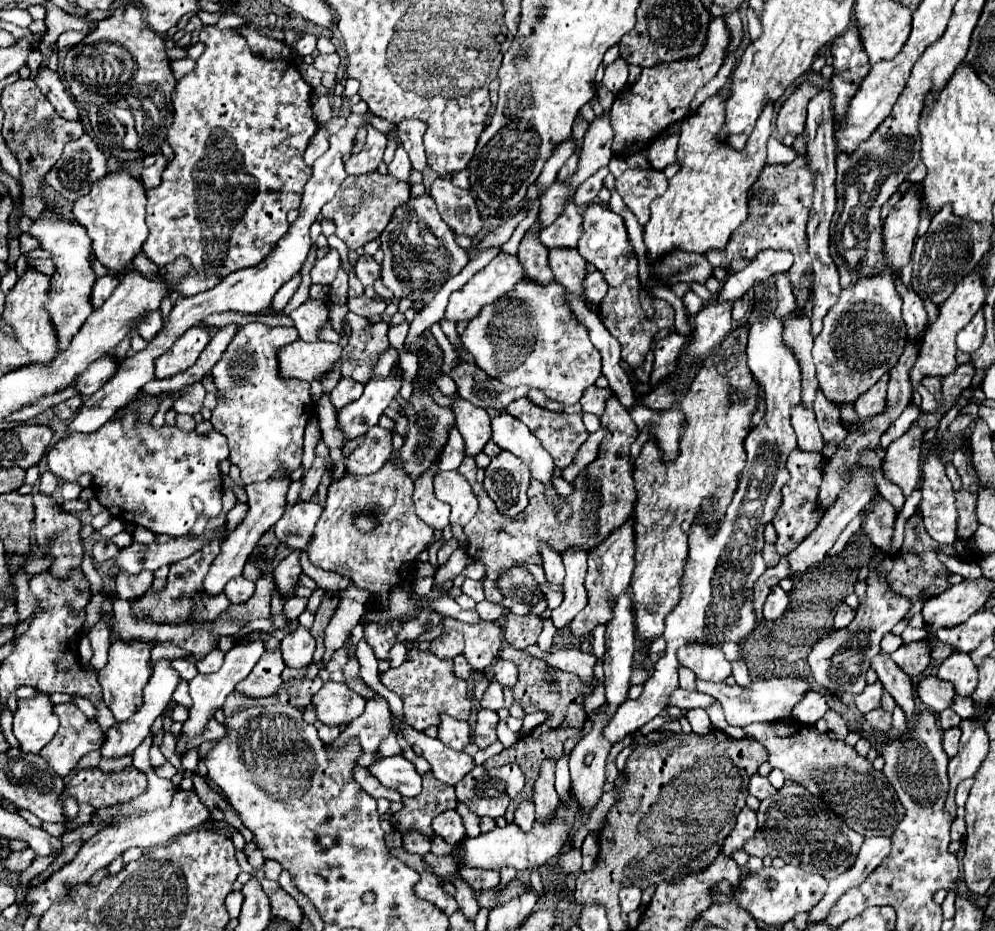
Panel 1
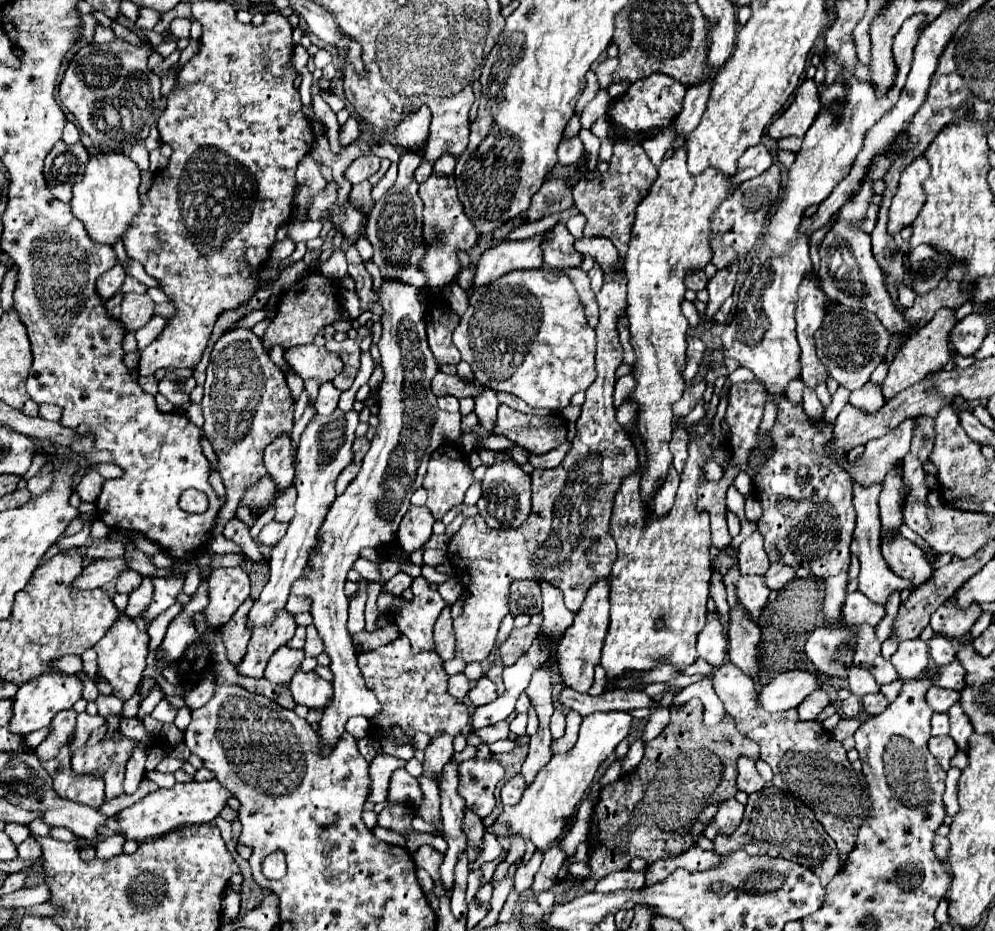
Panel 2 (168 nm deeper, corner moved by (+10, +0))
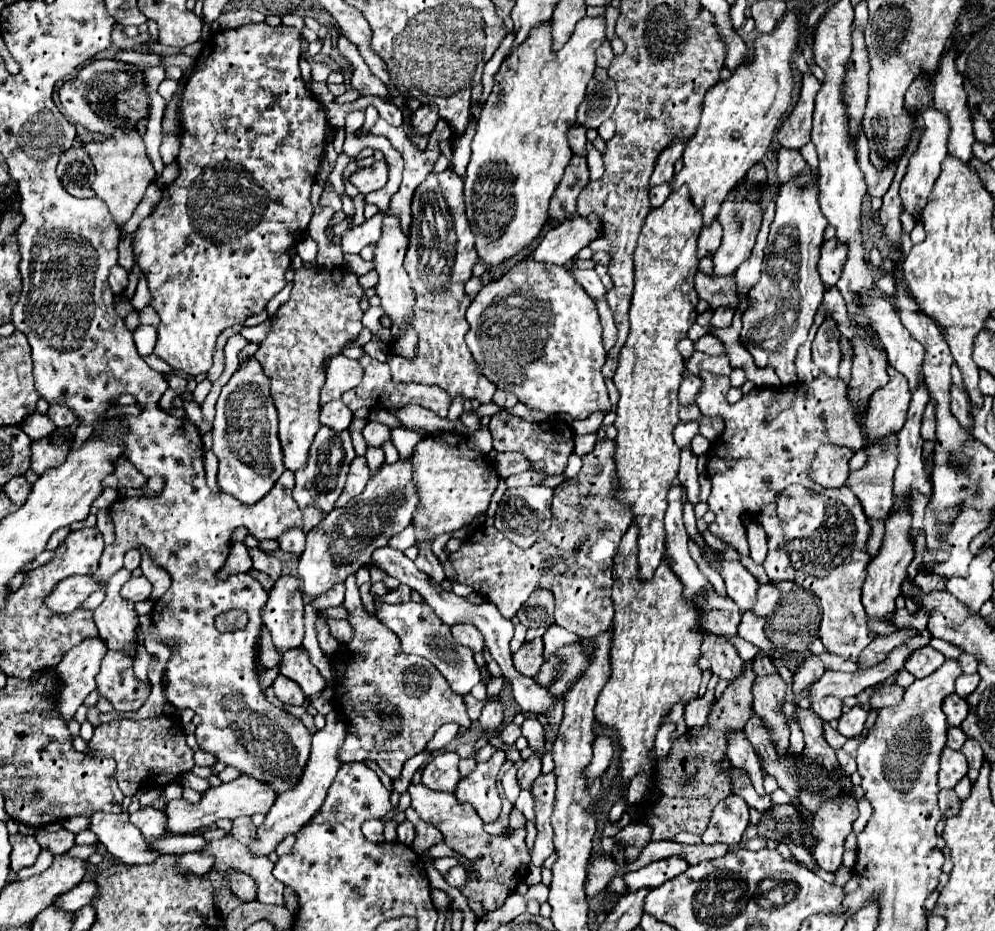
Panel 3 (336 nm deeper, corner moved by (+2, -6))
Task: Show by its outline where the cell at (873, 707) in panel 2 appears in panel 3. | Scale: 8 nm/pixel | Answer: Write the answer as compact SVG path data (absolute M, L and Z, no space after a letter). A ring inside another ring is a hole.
M896 683L892 685L884 685L880 689L876 689L872 695L870 695L870 705L874 709L882 709L882 707L894 707L898 705L898 701L902 701L902 695L904 695L904 689Z

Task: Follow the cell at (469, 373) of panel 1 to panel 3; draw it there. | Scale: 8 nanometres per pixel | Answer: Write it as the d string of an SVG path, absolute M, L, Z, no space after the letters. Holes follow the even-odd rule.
M364 355L360 359L362 367L364 367L364 379L358 387L354 387L352 391L346 391L342 395L344 405L350 411L358 411L362 407L370 409L370 411L378 411L378 409L386 409L386 411L394 411L400 409L404 405L420 405L432 413L436 413L438 417L446 417L452 399L446 397L446 393L442 393L442 389L434 389L434 387L424 387L424 385L394 385L394 381L390 381L390 369L386 363L380 363L368 355Z

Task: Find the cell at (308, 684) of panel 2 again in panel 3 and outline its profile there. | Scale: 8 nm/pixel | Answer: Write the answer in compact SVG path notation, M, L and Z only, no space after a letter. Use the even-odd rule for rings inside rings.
M302 645L282 653L280 675L298 683L306 697L310 697L314 693L320 693L326 687L326 681L322 679L318 669L310 663L310 655Z

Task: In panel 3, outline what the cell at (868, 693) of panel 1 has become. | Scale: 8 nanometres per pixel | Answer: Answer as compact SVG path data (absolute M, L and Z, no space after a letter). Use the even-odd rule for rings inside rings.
M856 705L838 719L838 733L844 737L854 737L854 735L862 733L864 721L866 721L866 711Z

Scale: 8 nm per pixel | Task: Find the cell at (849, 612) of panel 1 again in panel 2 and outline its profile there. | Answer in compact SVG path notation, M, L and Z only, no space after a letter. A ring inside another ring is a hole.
M850 593L842 605L842 615L840 619L844 621L844 625L876 625L880 619L884 617L884 607L882 605L874 605L868 599L864 599L862 593Z

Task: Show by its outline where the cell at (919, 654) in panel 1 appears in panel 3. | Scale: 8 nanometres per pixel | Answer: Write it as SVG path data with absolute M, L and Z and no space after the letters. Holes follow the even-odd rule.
M926 647L926 649L920 649L918 653L914 653L914 657L910 657L910 661L906 661L906 671L910 671L916 679L922 679L930 673L934 673L942 663L946 661L946 657L932 649L932 647Z

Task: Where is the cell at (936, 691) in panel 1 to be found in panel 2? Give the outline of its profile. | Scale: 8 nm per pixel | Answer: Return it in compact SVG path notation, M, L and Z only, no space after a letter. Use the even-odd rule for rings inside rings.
M930 687L926 693L926 701L936 713L946 713L958 699L960 699L960 693L954 693L942 687Z

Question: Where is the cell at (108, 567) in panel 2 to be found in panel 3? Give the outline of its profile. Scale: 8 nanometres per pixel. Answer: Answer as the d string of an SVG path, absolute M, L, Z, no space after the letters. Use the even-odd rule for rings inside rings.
M70 575L62 579L48 597L44 597L44 605L52 613L70 613L80 607L80 603L96 589L98 585L94 583L92 577L82 577L82 575Z

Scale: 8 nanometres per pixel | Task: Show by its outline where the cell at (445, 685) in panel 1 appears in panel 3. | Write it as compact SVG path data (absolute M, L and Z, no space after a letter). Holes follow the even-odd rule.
M352 573L346 579L346 599L344 599L344 609L348 611L348 623L352 624L352 639L350 643L340 645L338 659L334 665L336 673L336 683L334 683L334 701L336 701L336 711L340 717L348 719L346 723L346 739L338 751L340 763L352 763L352 761L374 761L390 779L396 779L402 771L402 765L406 759L414 757L416 753L424 751L434 733L438 731L440 725L458 721L462 727L470 727L470 719L466 713L466 705L458 693L450 689L446 679L440 675L440 671L430 665L430 661L420 659L416 655L408 655L400 649L398 637L390 633L372 613L366 611L360 599L360 591L356 585L356 575ZM376 703L384 703L392 709L390 715L380 715L374 707Z

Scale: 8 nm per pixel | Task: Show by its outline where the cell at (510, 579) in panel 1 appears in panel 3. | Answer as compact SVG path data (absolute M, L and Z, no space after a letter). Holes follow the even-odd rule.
M536 589L518 611L524 627L550 627L554 623L554 595L548 589Z

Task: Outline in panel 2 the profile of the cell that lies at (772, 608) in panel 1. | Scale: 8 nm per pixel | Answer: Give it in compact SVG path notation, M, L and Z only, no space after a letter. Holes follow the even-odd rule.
M748 575L738 581L738 601L750 611L758 613L768 603L770 589L764 583L764 575Z

